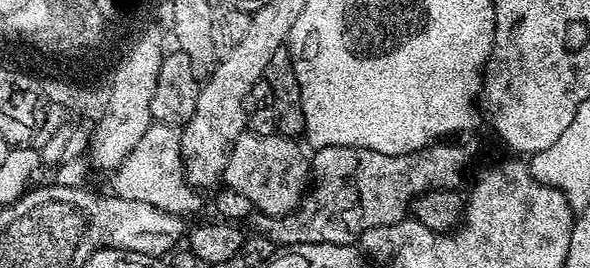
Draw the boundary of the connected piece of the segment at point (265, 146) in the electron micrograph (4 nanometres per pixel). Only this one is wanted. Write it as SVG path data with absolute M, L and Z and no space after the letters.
M275 132L268 136L244 133L236 140L222 173L225 189L244 192L258 214L281 216L290 214L308 189L310 162L302 155L299 143Z

